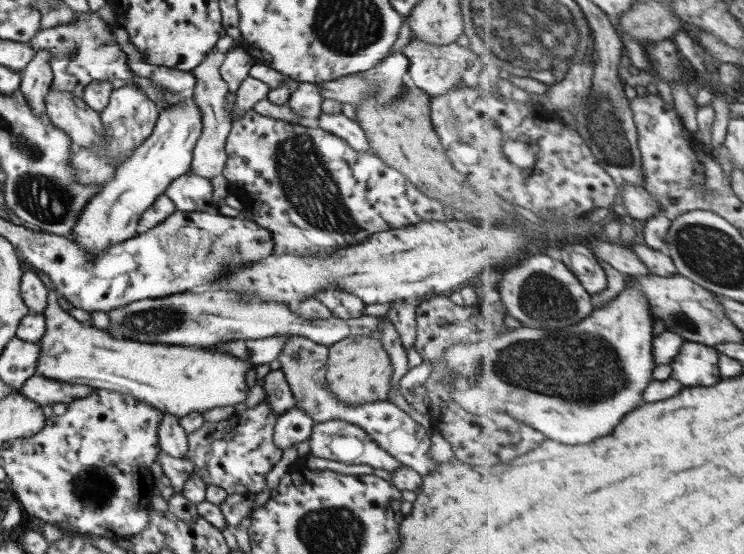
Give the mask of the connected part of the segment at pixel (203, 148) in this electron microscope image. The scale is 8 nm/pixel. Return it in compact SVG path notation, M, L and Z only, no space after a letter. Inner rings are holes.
M216 48L211 49L206 58L196 68L192 70L196 77L196 84L193 87L192 95L196 106L202 112L202 133L196 141L196 146L193 150L193 159L191 162L191 172L201 178L211 181L216 176L222 174L228 154L226 154L225 144L232 128L232 121L224 109L226 104L226 96L228 95L228 84L221 77L220 65L226 59L226 54L222 54Z

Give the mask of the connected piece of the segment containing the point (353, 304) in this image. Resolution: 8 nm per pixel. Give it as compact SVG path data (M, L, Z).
M326 287L324 291L318 289L313 299L327 306L334 316L341 319L355 319L366 314L366 304L362 299L342 289L334 289L334 287Z

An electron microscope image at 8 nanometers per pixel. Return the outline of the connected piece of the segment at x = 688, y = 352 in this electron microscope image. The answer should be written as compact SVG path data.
M686 341L672 366L673 378L684 386L716 386L722 382L720 352L701 342Z

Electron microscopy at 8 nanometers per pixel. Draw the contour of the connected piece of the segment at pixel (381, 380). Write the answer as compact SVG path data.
M356 335L346 337L328 347L328 370L326 379L328 389L341 404L358 408L374 401L388 400L393 380L390 355L384 350L380 337Z

